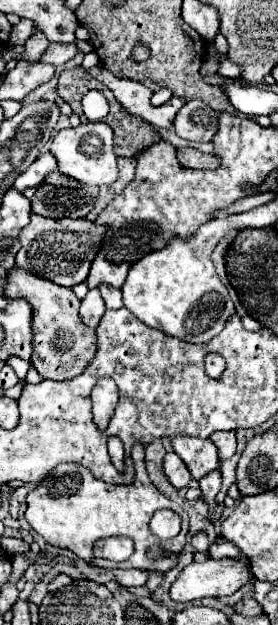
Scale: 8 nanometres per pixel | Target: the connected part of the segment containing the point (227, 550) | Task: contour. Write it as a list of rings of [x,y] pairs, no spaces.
[[[219,540],[219,542],[215,542],[211,548],[209,548],[209,556],[211,558],[225,558],[225,556],[237,556],[237,558],[241,558],[243,554],[241,554],[241,550],[237,548],[237,546],[233,546],[231,542],[227,542],[227,540]]]

